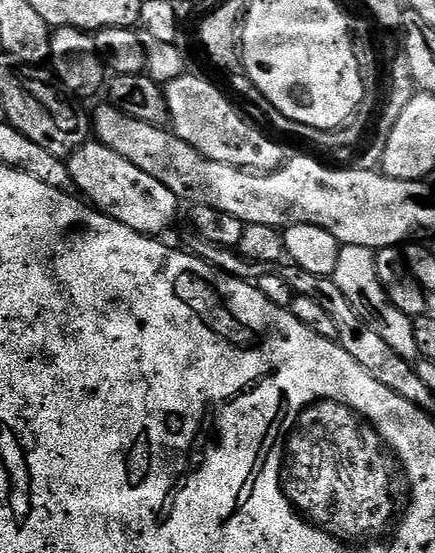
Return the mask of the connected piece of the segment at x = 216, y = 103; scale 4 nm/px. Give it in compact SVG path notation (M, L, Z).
M184 73L166 84L167 113L170 130L206 159L241 167L244 171L270 173L285 162L283 147L263 131L243 120L243 115L210 83L199 75Z

